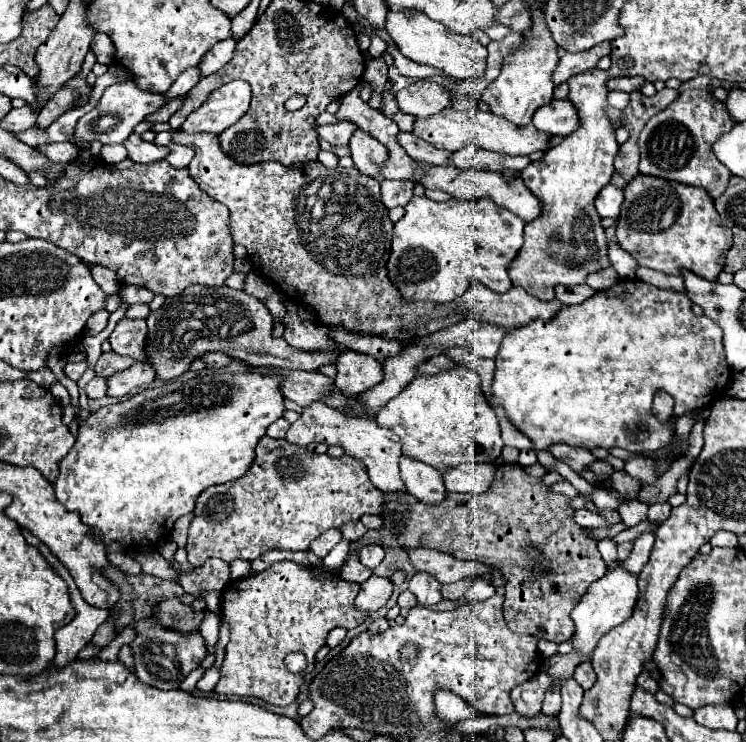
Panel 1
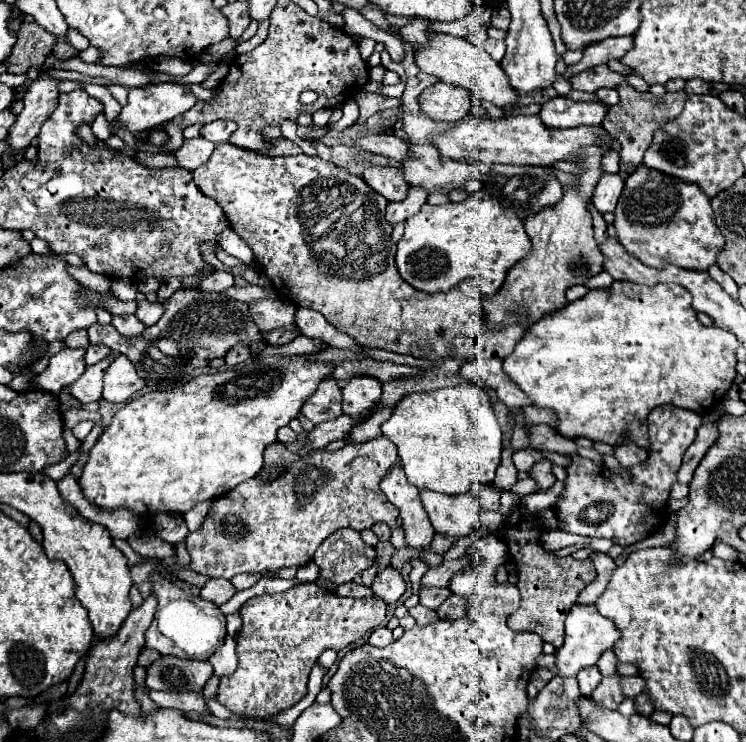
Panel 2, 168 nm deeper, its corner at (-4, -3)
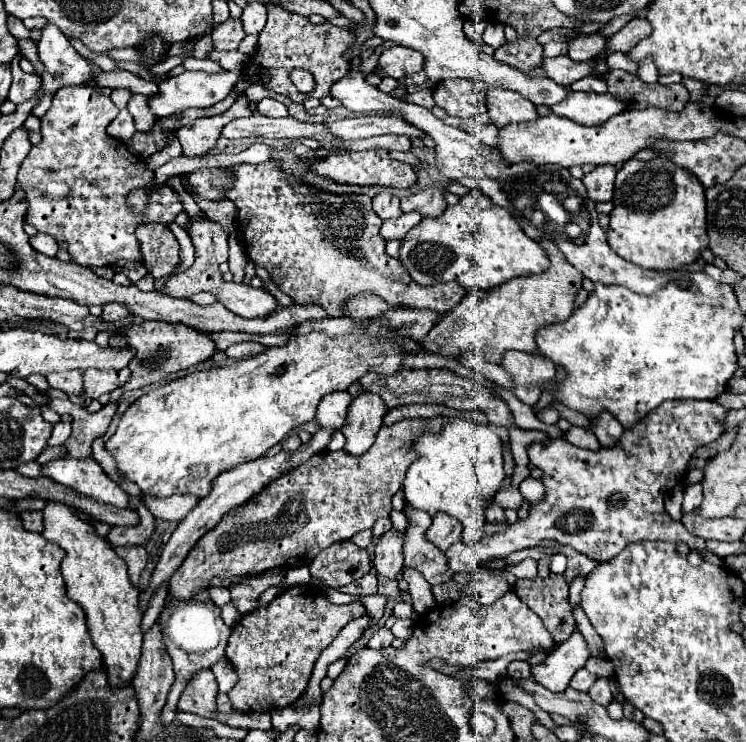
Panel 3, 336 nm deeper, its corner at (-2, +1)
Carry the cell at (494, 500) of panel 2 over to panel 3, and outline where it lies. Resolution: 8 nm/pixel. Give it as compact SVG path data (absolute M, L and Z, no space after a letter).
M492 502L492 504L488 506L488 510L486 510L486 520L488 520L490 524L508 524L508 520L506 520L506 516L504 516L504 510L502 510L496 502Z

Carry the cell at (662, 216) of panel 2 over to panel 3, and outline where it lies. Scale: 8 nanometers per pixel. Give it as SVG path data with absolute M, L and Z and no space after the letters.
M654 158L650 162L640 160L628 160L622 164L616 176L616 188L614 188L614 210L610 212L610 228L608 228L608 244L610 248L650 270L676 270L688 264L694 264L698 260L700 252L708 248L708 234L706 234L706 198L704 198L704 186L700 180L686 172L684 168L678 168L668 158Z

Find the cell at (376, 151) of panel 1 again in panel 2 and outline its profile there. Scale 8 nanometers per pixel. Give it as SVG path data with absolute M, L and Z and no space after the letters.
M366 166L364 180L386 200L404 200L408 190L402 166Z

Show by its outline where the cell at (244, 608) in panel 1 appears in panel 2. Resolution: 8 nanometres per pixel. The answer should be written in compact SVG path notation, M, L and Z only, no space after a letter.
M300 584L280 594L262 594L250 598L240 608L240 616L242 628L236 636L238 668L232 676L224 676L224 680L220 680L218 702L240 716L268 718L292 708L308 694L310 670L326 648L340 650L348 644L354 644L368 630L380 626L386 618L386 604L380 598L340 598L316 584Z

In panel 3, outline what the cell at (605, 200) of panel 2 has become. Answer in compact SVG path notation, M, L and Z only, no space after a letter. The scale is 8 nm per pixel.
M596 166L590 174L584 176L584 184L588 190L588 196L594 202L608 202L612 200L614 190L614 178L616 178L616 166Z

